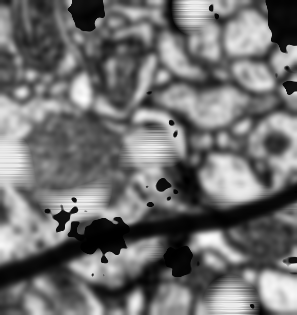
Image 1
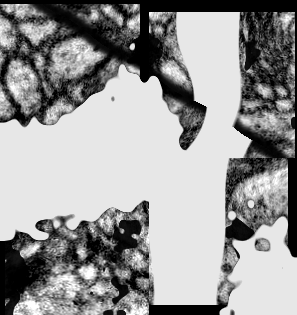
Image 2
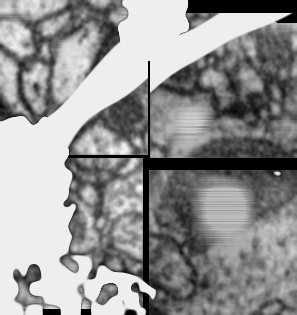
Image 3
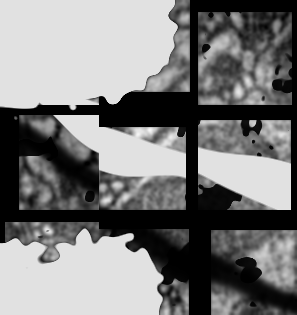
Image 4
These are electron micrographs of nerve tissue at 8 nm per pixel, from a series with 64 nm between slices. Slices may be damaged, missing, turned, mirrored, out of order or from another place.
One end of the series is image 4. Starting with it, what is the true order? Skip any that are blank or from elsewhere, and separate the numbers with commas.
4, 3, 2, 1

